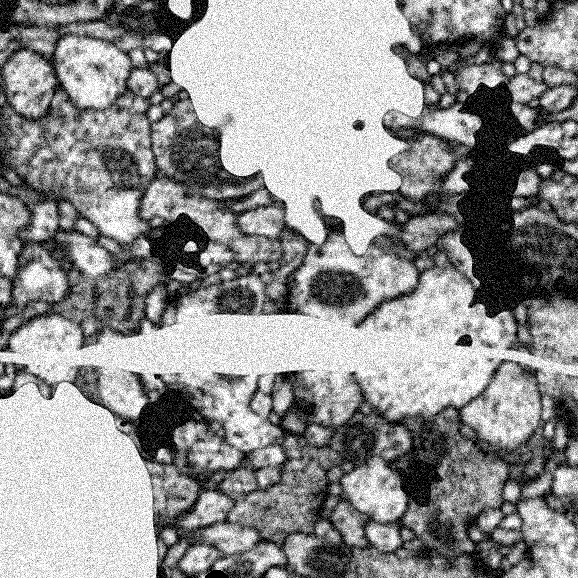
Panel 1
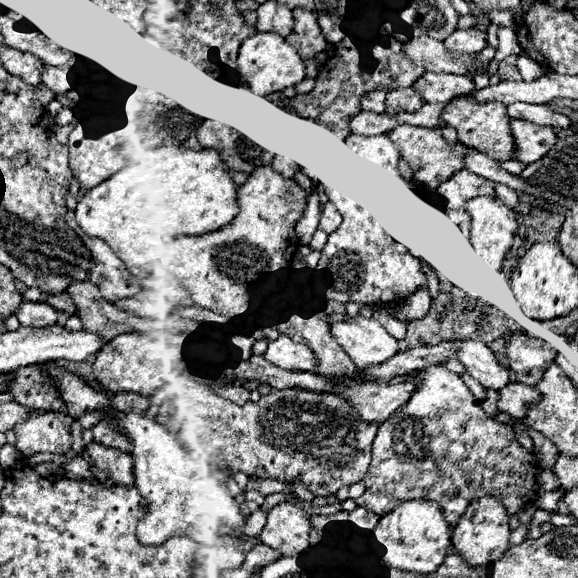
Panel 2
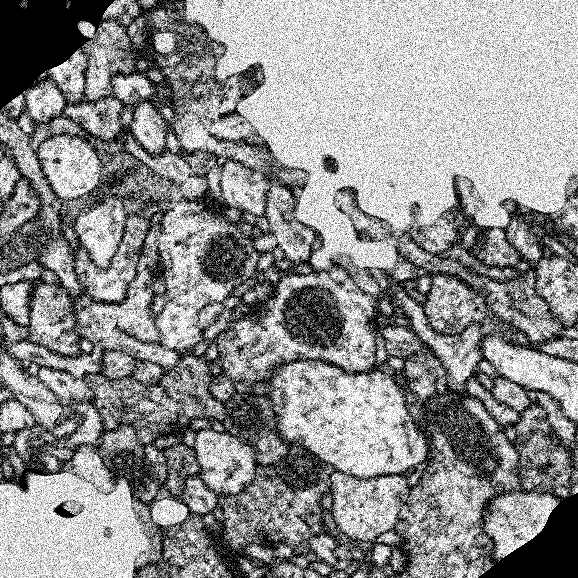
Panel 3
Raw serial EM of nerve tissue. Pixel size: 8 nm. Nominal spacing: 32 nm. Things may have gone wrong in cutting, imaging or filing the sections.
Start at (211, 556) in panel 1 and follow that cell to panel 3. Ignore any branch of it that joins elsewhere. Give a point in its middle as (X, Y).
(13, 417)

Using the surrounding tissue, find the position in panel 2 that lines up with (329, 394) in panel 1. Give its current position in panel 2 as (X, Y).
(263, 204)

